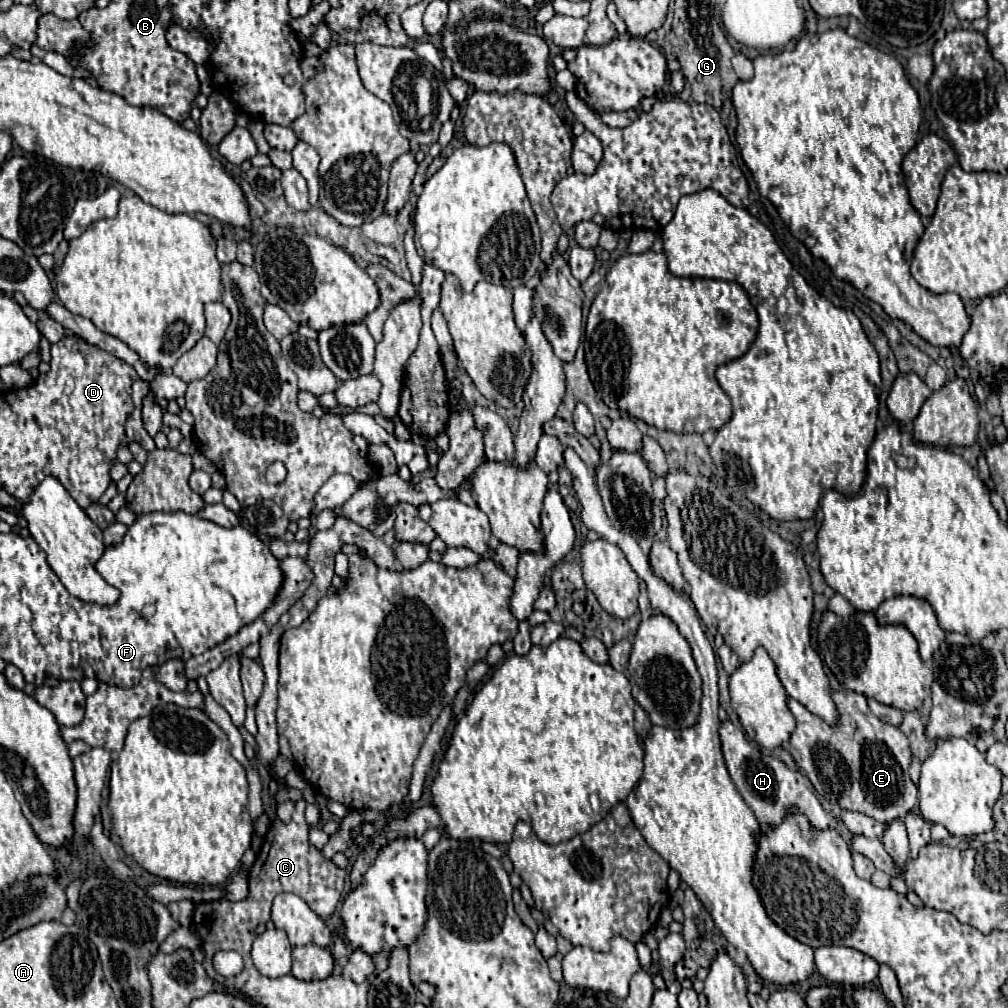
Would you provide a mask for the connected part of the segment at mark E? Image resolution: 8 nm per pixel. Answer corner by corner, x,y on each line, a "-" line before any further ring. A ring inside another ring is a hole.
836,691
834,703
838,709
838,723
828,725
824,719
812,715
808,709
804,709
796,699
788,699
788,709
792,711
796,719
796,729
790,735
790,755
794,757
796,765
806,773
814,789
826,799
826,801
838,801
842,809
864,813
876,821
892,823
896,819
902,819
908,811
914,809
918,799
918,789
914,781
908,775
910,767
910,741
908,737
894,725
882,723
868,707
868,701
860,693
842,693

